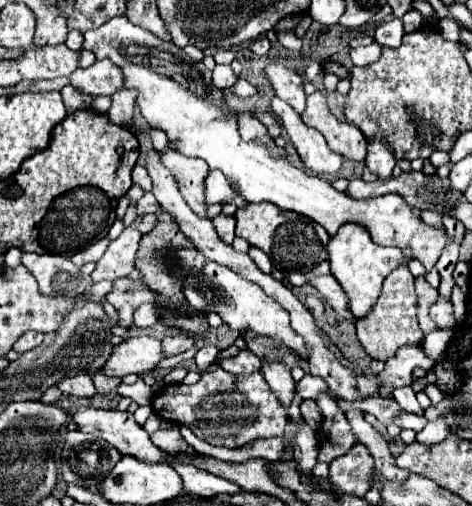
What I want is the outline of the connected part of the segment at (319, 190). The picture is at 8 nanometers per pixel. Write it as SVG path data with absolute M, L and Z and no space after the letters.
M116 16L100 28L92 28L84 34L84 48L94 52L98 60L110 58L124 70L126 88L138 90L138 108L150 126L156 126L168 134L170 144L184 156L196 156L208 162L210 168L218 168L234 182L240 196L246 200L272 200L282 210L292 210L322 224L330 236L346 222L362 224L370 230L372 240L380 246L396 246L400 250L410 248L412 258L420 260L430 272L440 258L448 236L444 228L428 226L414 214L414 208L400 198L400 194L386 194L370 200L354 200L348 194L338 192L326 180L306 174L294 168L290 162L270 156L270 152L256 144L244 142L238 134L236 118L222 116L224 92L214 86L212 72L202 64L188 58L174 42L156 38L152 32L134 26L126 16Z

